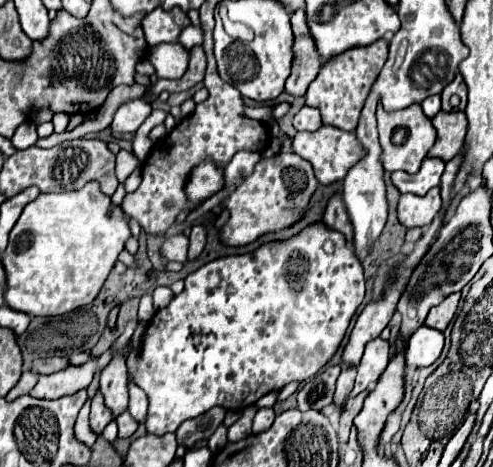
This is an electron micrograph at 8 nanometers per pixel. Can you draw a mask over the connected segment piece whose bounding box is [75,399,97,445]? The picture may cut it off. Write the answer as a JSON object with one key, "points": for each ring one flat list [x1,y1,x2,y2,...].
{"points":[[89,399,83,405,83,409,79,411,79,417,77,417,77,423,75,423,75,435,77,435,79,441,83,441,87,445,93,445,95,439,97,439,97,433,93,433,93,429,89,427]]}

